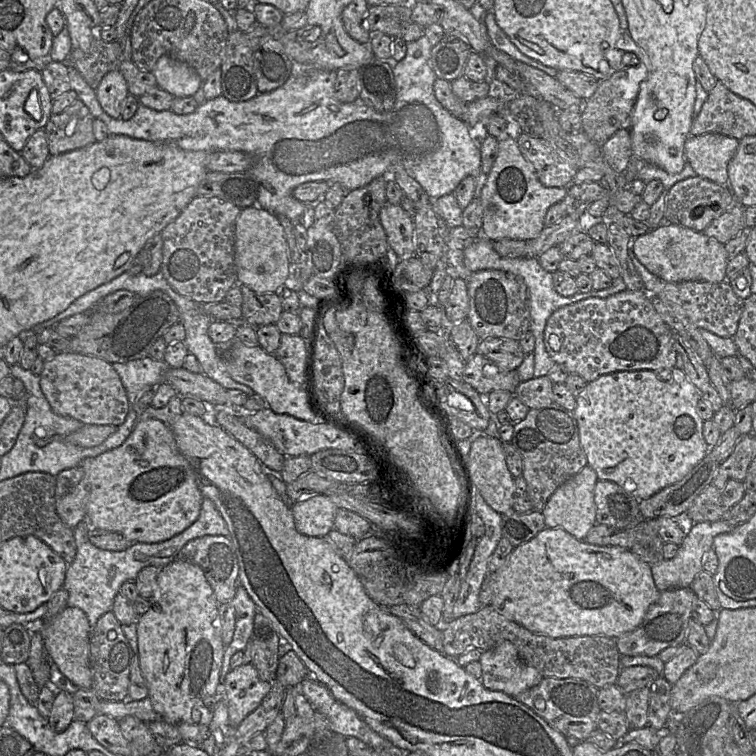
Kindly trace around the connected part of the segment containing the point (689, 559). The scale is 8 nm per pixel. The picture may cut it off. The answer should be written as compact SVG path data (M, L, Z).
M722 519L693 524L673 558L664 558L651 565L653 580L659 591L690 587L695 576L703 570L703 558L713 547L714 537L734 528Z

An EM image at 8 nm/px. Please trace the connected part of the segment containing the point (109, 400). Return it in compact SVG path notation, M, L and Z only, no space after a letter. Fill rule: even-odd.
M57 352L51 360L45 361L40 376L40 386L52 410L61 416L74 418L83 424L120 426L124 423L131 405L126 389L112 363L95 356L76 352Z

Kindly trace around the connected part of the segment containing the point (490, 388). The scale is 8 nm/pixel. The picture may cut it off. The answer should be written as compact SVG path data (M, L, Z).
M475 353L465 362L463 381L482 396L497 390L506 390L514 394L520 383L517 369L504 371L479 353Z

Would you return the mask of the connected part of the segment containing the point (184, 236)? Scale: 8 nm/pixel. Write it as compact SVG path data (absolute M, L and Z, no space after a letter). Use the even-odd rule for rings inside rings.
M196 196L179 216L162 230L161 272L179 294L198 303L217 303L224 301L227 292L238 284L235 265L235 225L240 212L239 207L218 197Z

